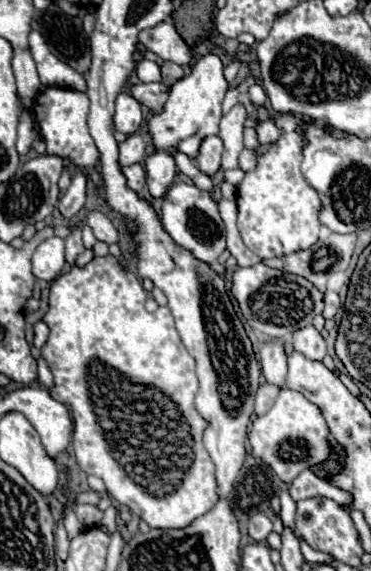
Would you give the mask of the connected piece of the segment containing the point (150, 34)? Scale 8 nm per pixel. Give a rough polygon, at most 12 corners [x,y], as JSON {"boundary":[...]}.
{"boundary":[[173,23],[139,33],[139,43],[165,61],[187,65],[191,49]]}

